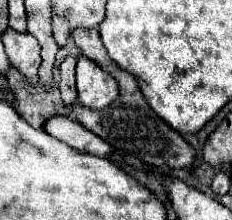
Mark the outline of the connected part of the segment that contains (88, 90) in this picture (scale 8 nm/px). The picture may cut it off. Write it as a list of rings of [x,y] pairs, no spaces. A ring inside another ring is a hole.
[[[82,55],[76,65],[76,88],[78,102],[88,109],[104,109],[118,97],[118,83]]]

